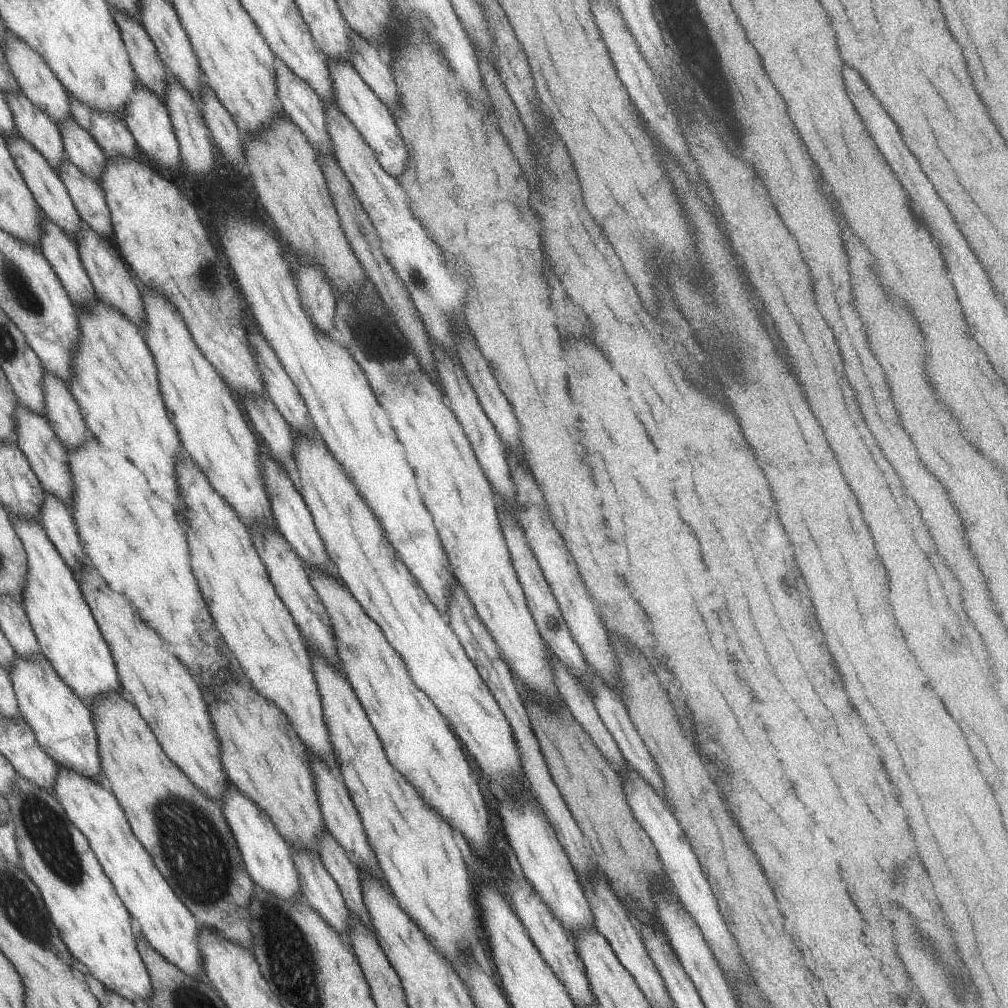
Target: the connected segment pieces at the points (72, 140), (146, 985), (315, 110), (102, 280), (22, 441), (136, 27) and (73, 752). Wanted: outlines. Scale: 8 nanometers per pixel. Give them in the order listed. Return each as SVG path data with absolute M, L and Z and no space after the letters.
M70 117L64 119L59 128L66 158L99 182L108 158L95 138Z
M20 775L15 776L13 786L13 791L8 793L5 799L11 808L12 822L15 822L19 864L38 887L50 912L49 916L54 926L60 930L63 943L70 952L70 958L80 960L106 990L111 990L132 1002L140 999L147 1002L152 992L151 980L136 946L135 924L86 837L69 821L63 806L50 789L41 789Z
M276 62L275 81L277 95L284 114L298 126L308 142L317 150L318 156L332 154L332 143L327 131L325 108L321 98L300 77L292 72L284 63Z
M84 222L79 228L76 244L84 270L93 284L96 298L104 304L119 310L141 330L141 326L145 323L145 318L140 286L130 276L130 272L128 272L128 268L124 264L125 260L118 250L112 246L108 238L101 237Z
M17 402L15 408L15 431L17 445L30 463L46 493L56 495L71 510L71 500L75 489L69 467L68 453L65 444L56 436L54 429L45 415L39 415Z
M112 10L112 14L120 29L135 77L140 85L148 87L164 101L168 76L156 45L138 19L122 11Z
M42 654L28 658L16 655L9 670L9 677L16 695L19 714L36 735L36 740L44 752L53 758L56 764L65 766L66 769L76 771L93 781L105 782L101 772L93 714L89 706L56 674L48 659Z

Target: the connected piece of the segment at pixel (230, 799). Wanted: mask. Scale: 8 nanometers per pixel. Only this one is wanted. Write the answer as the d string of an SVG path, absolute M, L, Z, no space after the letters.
M227 786L221 798L221 807L228 826L236 838L241 858L254 884L270 894L276 894L285 901L300 901L301 888L296 867L292 860L291 846L276 830L270 817L253 803L251 798L238 792L234 786Z

